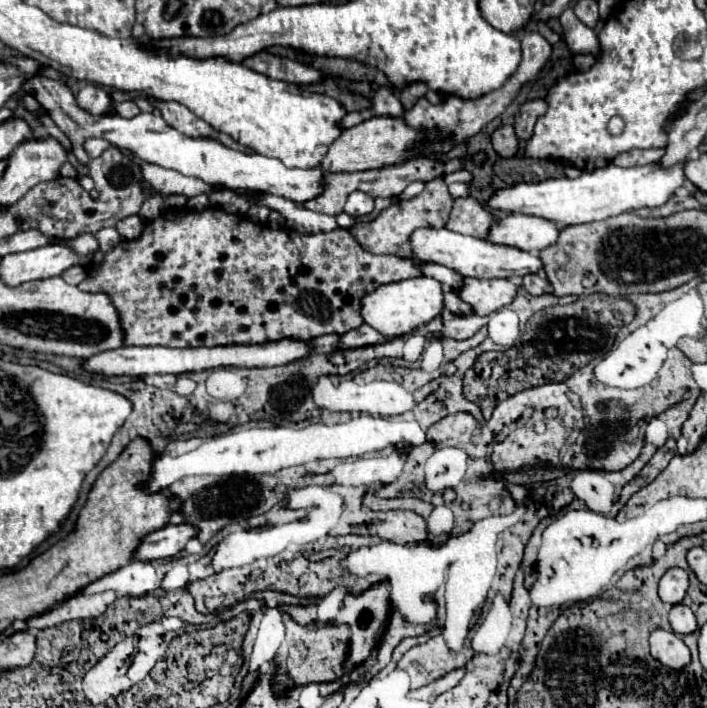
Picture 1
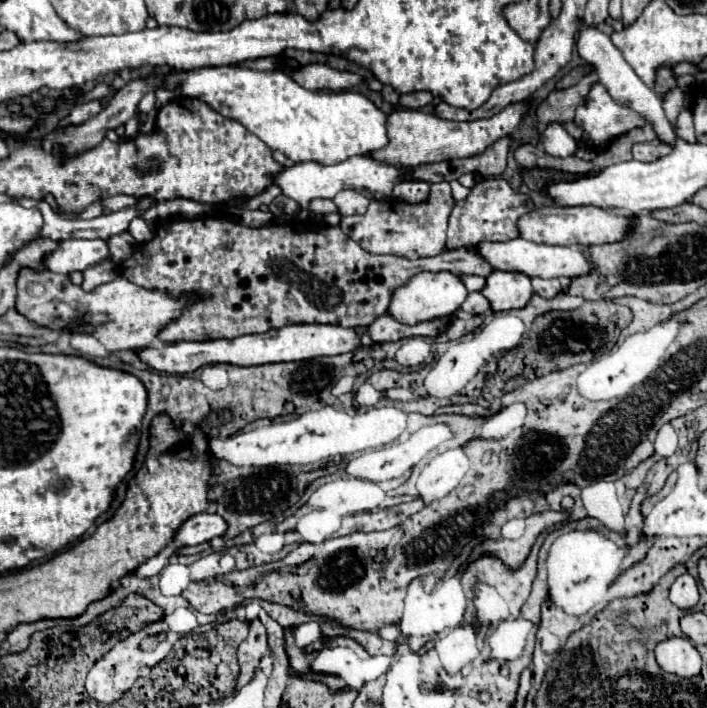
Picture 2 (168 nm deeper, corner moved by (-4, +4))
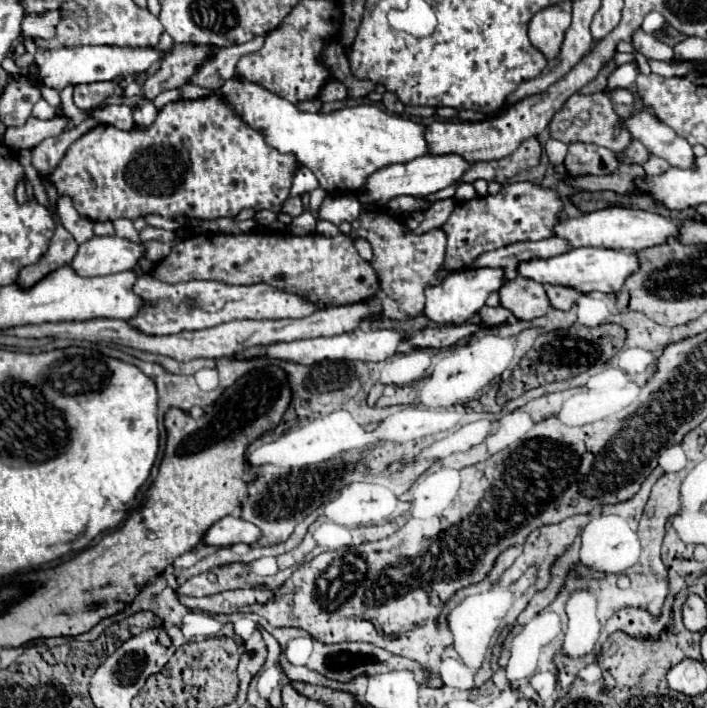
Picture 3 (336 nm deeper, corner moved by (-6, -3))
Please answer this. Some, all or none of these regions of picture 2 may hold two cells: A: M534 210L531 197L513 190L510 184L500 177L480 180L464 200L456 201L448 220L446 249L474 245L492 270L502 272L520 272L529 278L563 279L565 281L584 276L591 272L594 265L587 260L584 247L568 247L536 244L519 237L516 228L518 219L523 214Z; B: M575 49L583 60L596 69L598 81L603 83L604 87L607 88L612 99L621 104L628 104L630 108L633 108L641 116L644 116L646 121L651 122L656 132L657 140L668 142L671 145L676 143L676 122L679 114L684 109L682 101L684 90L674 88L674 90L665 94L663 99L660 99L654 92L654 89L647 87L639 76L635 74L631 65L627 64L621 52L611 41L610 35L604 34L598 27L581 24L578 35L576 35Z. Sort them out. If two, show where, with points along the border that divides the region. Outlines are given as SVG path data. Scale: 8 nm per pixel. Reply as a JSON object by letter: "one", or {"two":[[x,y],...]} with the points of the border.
{"A":{"two":[[518,237],[497,242],[484,241],[480,242],[476,247]]},"B":{"two":[[662,99],[661,104],[665,117],[674,130]]}}

